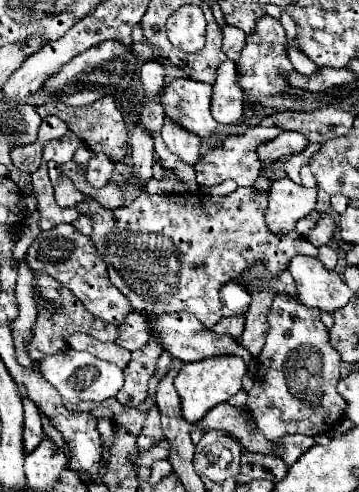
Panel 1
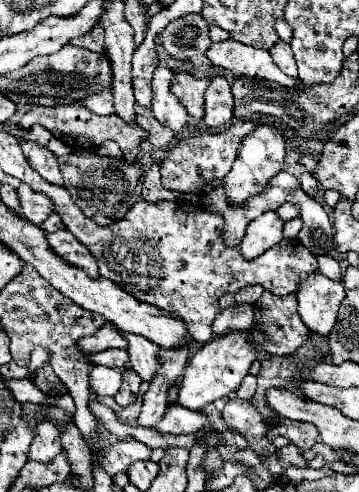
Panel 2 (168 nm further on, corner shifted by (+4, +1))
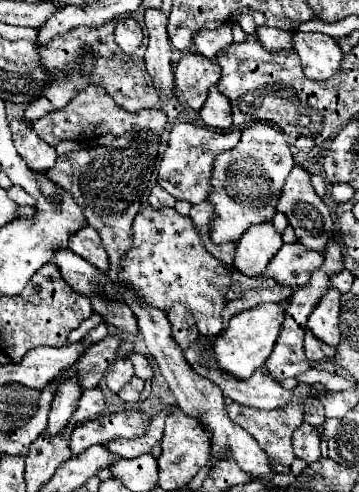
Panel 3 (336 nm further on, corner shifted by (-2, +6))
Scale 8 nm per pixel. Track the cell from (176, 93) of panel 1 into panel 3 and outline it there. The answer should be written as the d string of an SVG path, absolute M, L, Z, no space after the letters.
M186 54L174 72L176 88L182 92L190 108L200 110L206 102L208 90L220 80L220 68L212 60L206 60L200 54Z

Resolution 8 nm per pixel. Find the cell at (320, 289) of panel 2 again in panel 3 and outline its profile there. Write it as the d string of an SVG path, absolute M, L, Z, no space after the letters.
M328 288L326 294L320 298L316 308L312 310L308 318L308 328L316 338L322 342L336 346L340 340L340 328L338 328L338 314L340 314L340 296L342 292L338 288Z

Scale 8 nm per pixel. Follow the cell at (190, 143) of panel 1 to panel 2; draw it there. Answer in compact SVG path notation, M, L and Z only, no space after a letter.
M158 61L152 75L152 113L162 125L168 125L174 133L180 133L186 127L188 113L168 89L170 79L172 71L166 67L164 61Z

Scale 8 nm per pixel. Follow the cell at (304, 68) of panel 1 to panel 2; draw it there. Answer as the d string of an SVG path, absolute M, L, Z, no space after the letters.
M276 41L276 45L272 45L272 49L268 49L274 63L284 71L288 73L290 77L296 77L296 61L292 57L292 49L288 43L284 41Z

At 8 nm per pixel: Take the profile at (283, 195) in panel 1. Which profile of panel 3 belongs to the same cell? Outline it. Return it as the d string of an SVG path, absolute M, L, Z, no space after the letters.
M270 220L250 226L238 240L234 266L246 276L258 276L282 244L282 234L274 228Z

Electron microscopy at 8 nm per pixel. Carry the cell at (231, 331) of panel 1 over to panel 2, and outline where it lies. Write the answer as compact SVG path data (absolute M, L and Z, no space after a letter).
M242 303L242 305L234 305L234 307L228 307L228 309L220 311L216 315L214 325L212 325L214 335L224 335L228 331L248 329L252 325L252 317L254 317L252 309L254 309L254 305Z

